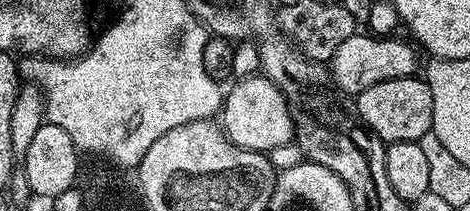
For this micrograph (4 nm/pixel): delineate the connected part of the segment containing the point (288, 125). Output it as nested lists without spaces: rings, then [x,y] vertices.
[[[264,75],[243,77],[230,84],[219,110],[220,128],[232,145],[240,149],[250,149],[256,153],[268,154],[269,149],[277,149],[294,140],[293,124],[287,111],[285,96],[275,87],[275,83]]]

